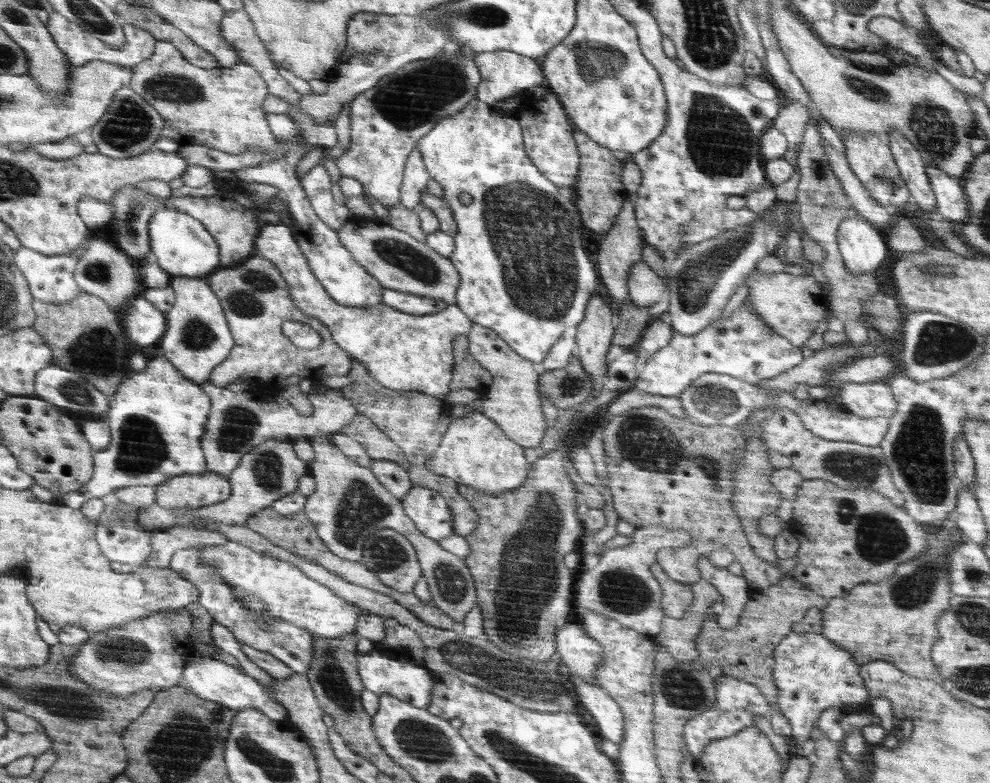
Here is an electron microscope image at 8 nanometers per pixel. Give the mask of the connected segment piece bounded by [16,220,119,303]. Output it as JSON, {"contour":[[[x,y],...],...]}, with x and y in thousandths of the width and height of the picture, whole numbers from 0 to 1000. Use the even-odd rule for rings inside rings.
{"contour":[[[115,281],[98,292],[92,291],[84,313],[74,323],[61,323],[51,327],[32,317],[26,317],[25,314],[17,321],[16,335],[20,345],[27,352],[28,360],[31,363],[32,373],[37,383],[57,387],[74,386],[74,383],[77,383],[84,375],[84,368],[77,355],[77,346],[79,345],[81,331],[92,319],[92,309],[94,309],[96,304],[102,304],[103,307],[108,307],[111,312],[119,313],[120,299],[116,291]]]}

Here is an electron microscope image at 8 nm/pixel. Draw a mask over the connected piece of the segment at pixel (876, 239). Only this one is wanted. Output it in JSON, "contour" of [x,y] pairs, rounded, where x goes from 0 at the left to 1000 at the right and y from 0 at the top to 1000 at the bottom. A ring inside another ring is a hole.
{"contour":[[[866,271],[852,281],[844,300],[854,344],[860,350],[884,346],[898,324],[893,299]]]}

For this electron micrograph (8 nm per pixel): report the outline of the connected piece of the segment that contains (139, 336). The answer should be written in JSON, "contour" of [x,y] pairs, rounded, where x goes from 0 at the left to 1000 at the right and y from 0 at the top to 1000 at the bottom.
{"contour":[[[145,373],[130,388],[123,398],[123,413],[134,439],[154,442],[164,438],[170,424],[170,405],[157,388],[154,388]]]}

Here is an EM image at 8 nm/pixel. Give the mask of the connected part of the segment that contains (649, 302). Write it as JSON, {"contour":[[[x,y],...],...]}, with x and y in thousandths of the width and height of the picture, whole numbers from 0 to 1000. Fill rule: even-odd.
{"contour":[[[651,333],[641,335],[634,352],[637,390],[659,391],[667,386],[668,378],[676,369],[675,359]]]}

